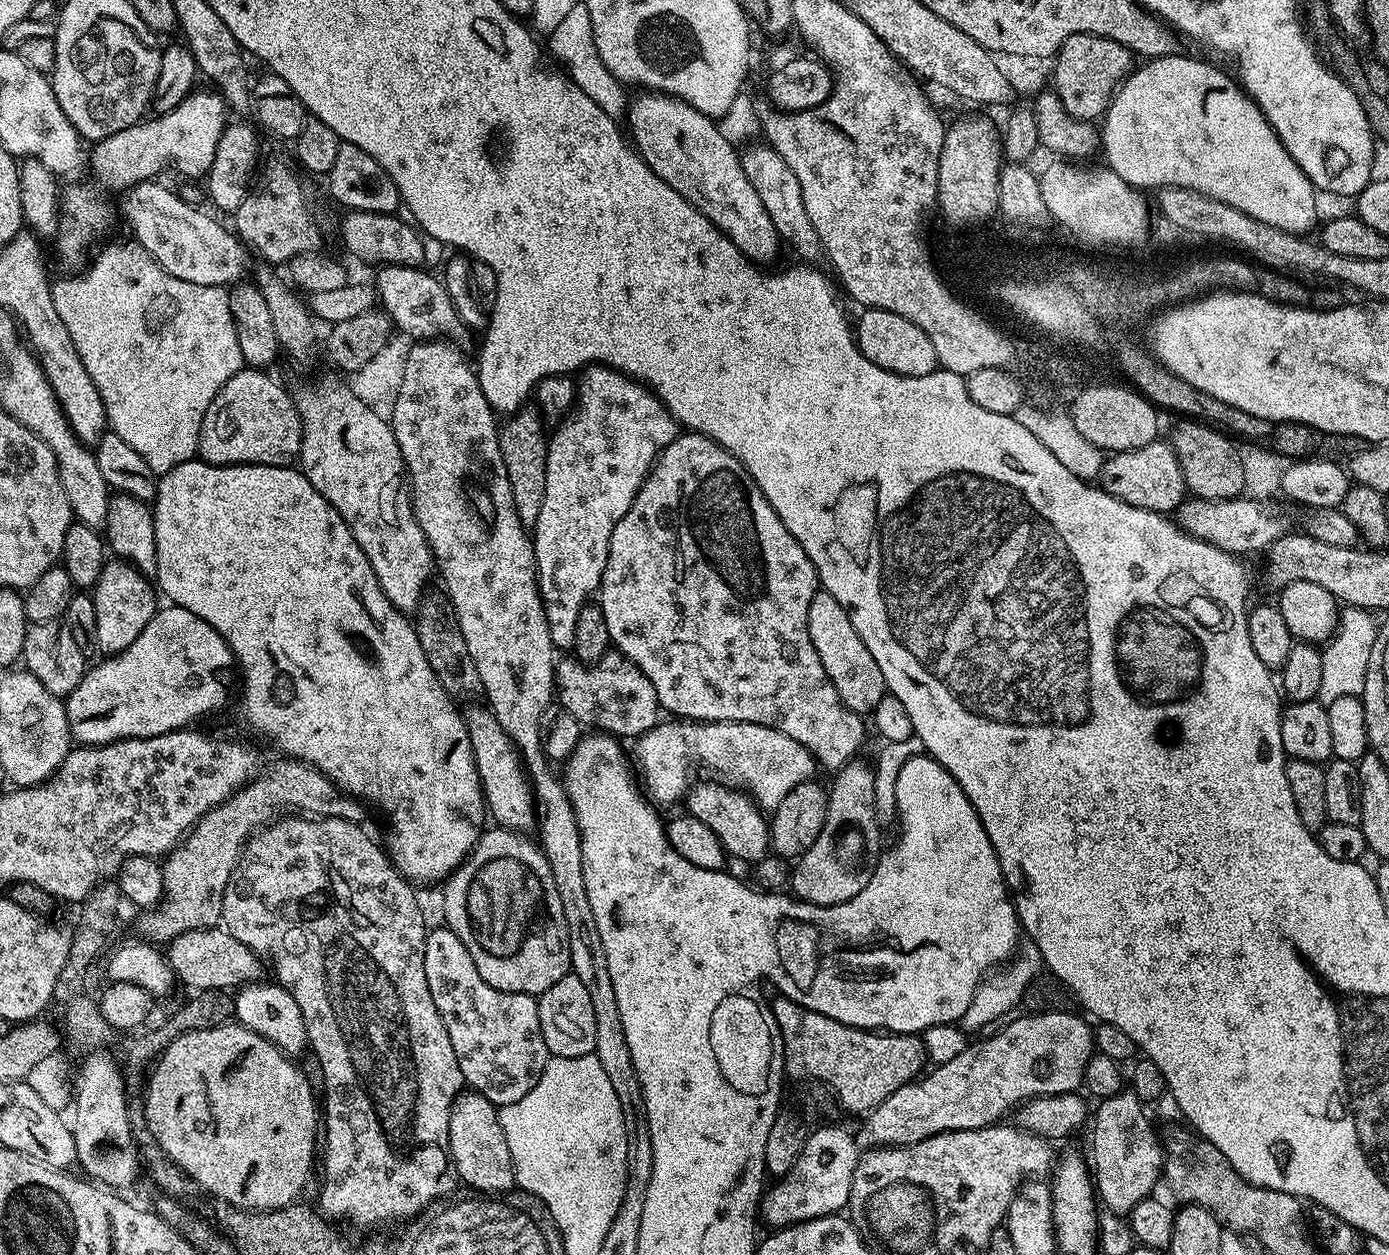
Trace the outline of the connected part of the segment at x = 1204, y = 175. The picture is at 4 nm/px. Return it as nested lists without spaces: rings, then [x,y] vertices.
[[[1173,54],[1170,56],[1158,56],[1149,59],[1135,70],[1128,73],[1123,84],[1116,89],[1106,115],[1103,117],[1104,132],[1102,128],[1102,156],[1106,159],[1108,167],[1116,171],[1122,179],[1131,184],[1135,189],[1159,190],[1162,188],[1189,188],[1198,194],[1206,194],[1210,198],[1218,198],[1218,202],[1226,202],[1226,206],[1234,206],[1236,210],[1242,210],[1242,214],[1250,214],[1252,218],[1258,218],[1260,222],[1266,222],[1268,226],[1278,226],[1278,230],[1286,230],[1297,234],[1308,234],[1312,228],[1312,223],[1316,220],[1316,196],[1317,189],[1313,188],[1310,178],[1302,170],[1298,160],[1289,154],[1286,146],[1278,138],[1278,134],[1270,126],[1270,122],[1262,114],[1262,110],[1252,101],[1252,97],[1240,87],[1239,83],[1231,75],[1228,76],[1220,68],[1215,68],[1212,64],[1196,60],[1192,56],[1180,56]]]

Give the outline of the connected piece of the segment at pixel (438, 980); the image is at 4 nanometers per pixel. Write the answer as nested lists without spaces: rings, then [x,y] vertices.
[[[446,926],[439,927],[433,932],[431,929],[424,937],[426,986],[430,986],[430,998],[434,998],[438,1014],[442,1014],[442,1022],[446,1022],[446,1034],[450,1034],[450,1046],[454,1046],[454,1054],[458,1054],[464,1083],[497,1106],[518,1102],[518,1098],[530,1094],[550,1059],[546,1042],[542,1042],[542,1026],[538,1026],[537,997],[524,992],[503,992],[490,986],[482,974],[478,974],[478,966],[474,966],[474,958],[470,958],[466,946],[462,946],[458,934]]]

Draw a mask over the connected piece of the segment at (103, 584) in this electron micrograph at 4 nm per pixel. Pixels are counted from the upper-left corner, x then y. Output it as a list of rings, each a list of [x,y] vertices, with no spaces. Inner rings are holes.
[[[112,558],[105,563],[96,587],[90,595],[94,602],[94,614],[98,618],[96,631],[96,648],[104,654],[115,654],[126,650],[142,630],[146,630],[146,622],[158,610],[156,604],[157,589],[149,577],[119,558]]]

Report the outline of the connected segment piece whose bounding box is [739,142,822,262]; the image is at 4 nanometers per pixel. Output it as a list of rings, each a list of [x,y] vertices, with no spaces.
[[[752,142],[739,153],[740,165],[746,172],[746,178],[758,190],[758,198],[762,198],[762,206],[766,206],[766,214],[770,214],[770,222],[780,231],[785,241],[792,243],[799,259],[804,262],[816,262],[821,259],[820,239],[814,230],[814,222],[810,222],[810,214],[806,214],[806,206],[802,202],[802,186],[798,186],[798,178],[794,178],[794,170],[786,166],[786,162],[768,145],[767,142]]]

